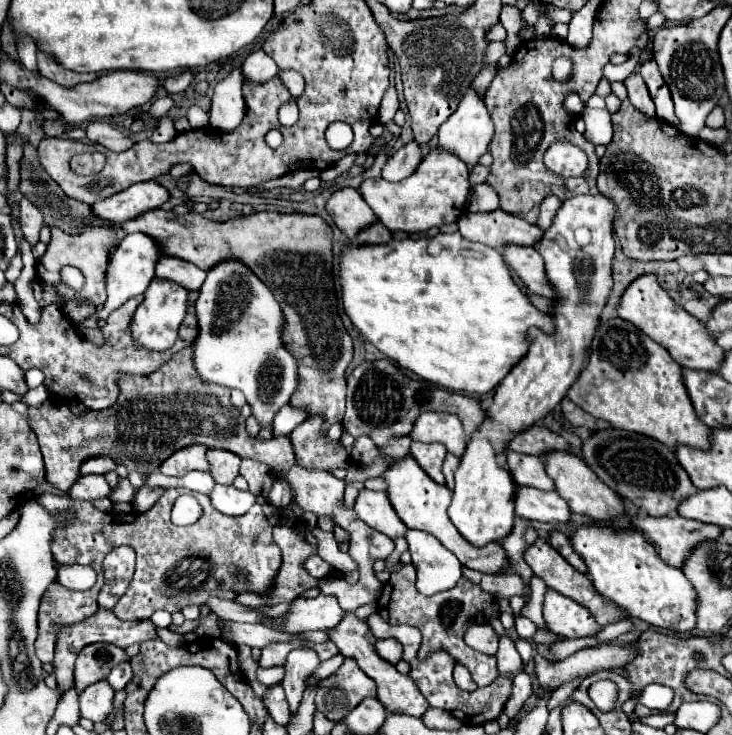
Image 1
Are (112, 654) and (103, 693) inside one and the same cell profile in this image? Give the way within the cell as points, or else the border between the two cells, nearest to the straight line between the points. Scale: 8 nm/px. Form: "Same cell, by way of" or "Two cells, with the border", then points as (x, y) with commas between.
Two cells, with the border (78, 694), (84, 693), (84, 690), (87, 687), (89, 687), (89, 685), (93, 685), (93, 683), (97, 683), (97, 681), (107, 680)

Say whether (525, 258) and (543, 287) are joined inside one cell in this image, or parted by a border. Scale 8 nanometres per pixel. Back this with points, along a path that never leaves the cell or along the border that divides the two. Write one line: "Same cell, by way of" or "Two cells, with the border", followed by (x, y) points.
Same cell, by way of (533, 272)

